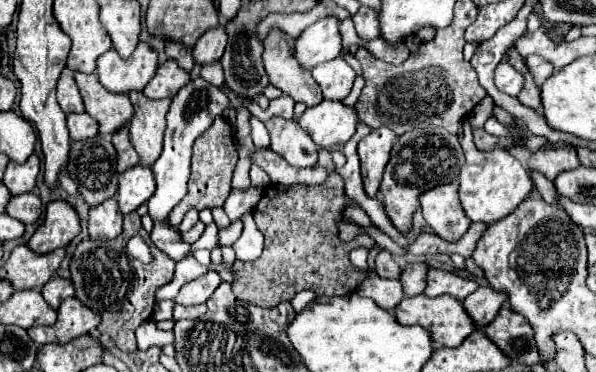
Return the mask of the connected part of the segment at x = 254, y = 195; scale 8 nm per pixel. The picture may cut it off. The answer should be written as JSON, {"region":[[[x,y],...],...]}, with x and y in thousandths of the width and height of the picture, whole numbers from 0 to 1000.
{"region":[[[424,500],[401,511],[401,505],[388,505],[388,522],[378,543],[378,570],[388,591],[401,591],[411,570],[421,570],[428,559],[428,548],[438,538],[441,511],[431,511]]]}

